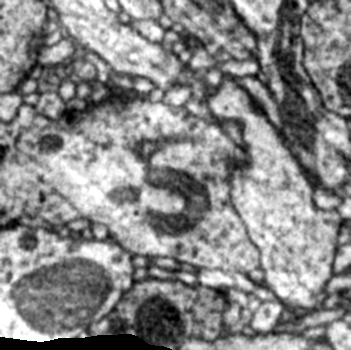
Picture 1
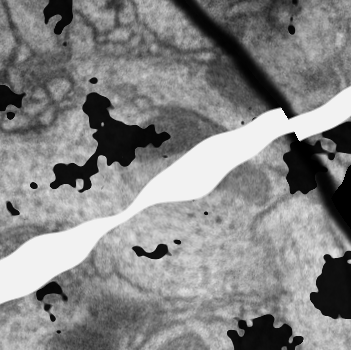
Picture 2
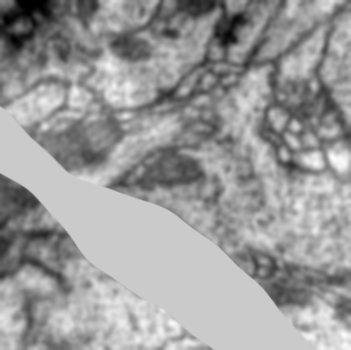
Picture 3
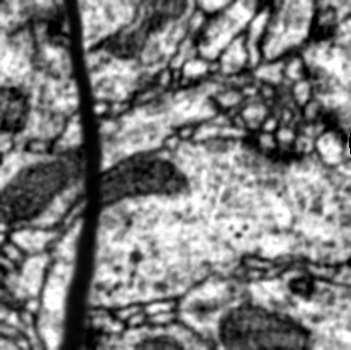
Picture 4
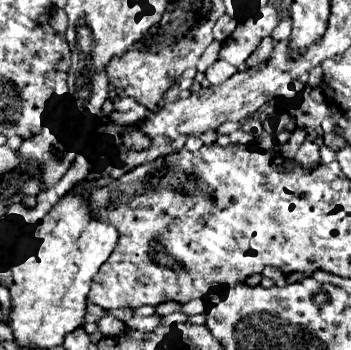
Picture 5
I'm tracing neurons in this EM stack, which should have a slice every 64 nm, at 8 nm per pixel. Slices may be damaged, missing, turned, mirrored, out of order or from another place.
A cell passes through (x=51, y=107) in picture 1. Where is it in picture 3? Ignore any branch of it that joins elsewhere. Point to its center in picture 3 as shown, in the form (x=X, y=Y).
(x=289, y=139)

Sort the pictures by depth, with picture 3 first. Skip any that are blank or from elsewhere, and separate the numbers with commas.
3, 2, 4, 5, 1

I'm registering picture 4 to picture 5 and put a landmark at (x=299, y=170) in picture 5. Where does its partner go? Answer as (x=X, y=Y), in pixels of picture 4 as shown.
(x=279, y=162)

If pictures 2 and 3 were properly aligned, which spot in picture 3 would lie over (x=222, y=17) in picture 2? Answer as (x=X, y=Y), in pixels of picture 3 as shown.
(x=74, y=39)

